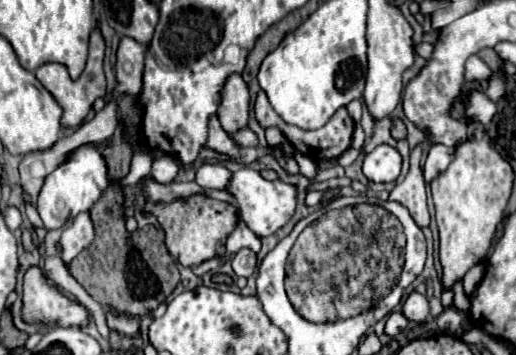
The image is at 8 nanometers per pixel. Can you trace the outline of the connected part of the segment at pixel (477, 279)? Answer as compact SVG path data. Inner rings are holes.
M478 263L473 266L463 278L463 288L466 294L471 295L482 281L485 273L484 264Z

